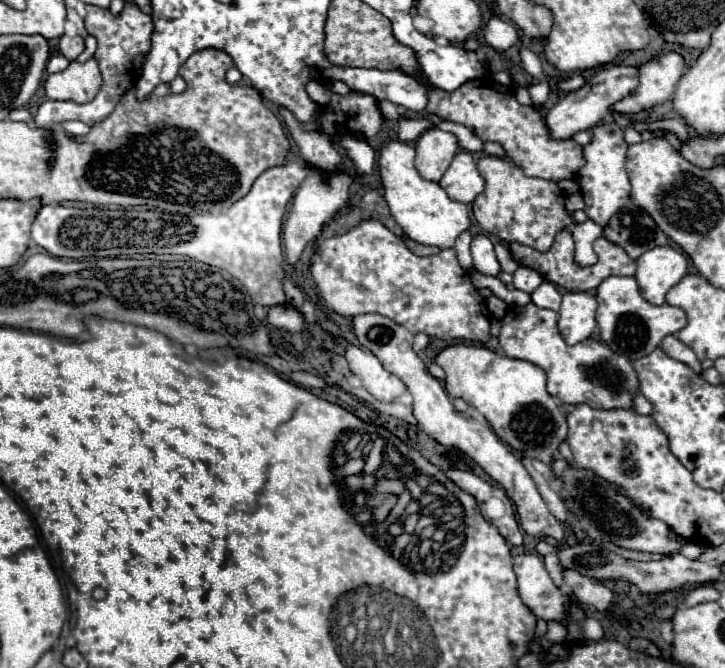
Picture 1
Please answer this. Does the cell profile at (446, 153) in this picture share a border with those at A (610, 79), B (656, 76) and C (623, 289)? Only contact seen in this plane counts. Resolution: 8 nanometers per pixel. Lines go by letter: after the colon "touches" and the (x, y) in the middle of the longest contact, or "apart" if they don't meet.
A: apart
B: apart
C: apart

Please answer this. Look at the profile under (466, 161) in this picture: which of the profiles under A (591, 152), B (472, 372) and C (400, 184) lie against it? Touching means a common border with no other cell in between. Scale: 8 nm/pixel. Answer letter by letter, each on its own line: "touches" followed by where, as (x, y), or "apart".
A: apart
B: apart
C: touches (450, 197)

